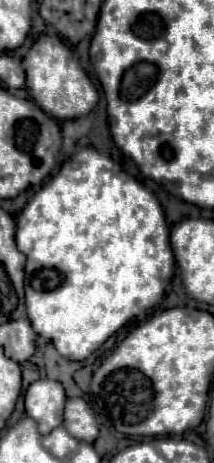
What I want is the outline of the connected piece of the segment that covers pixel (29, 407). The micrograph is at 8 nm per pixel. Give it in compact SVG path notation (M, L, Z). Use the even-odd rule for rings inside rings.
M37 379L25 393L25 411L31 419L37 421L39 433L49 435L63 423L65 401L65 389L59 381Z

